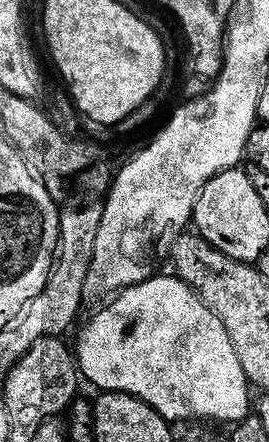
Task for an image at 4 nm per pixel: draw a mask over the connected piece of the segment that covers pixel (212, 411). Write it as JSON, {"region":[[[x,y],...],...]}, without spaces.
{"region":[[[151,275],[138,285],[129,285],[129,287],[123,289],[113,300],[106,303],[111,303],[111,305],[103,304],[101,306],[103,309],[83,327],[83,347],[86,349],[94,349],[99,345],[99,347],[102,348],[102,357],[79,356],[76,364],[80,370],[81,376],[85,378],[85,380],[87,377],[87,379],[95,385],[95,390],[130,393],[132,396],[140,398],[142,401],[149,401],[151,407],[153,407],[161,417],[165,417],[166,420],[171,423],[182,421],[185,417],[211,417],[214,421],[230,421],[229,423],[243,421],[252,409],[252,401],[250,405],[252,386],[244,375],[244,367],[240,367],[240,359],[236,359],[236,347],[232,347],[232,339],[228,339],[228,331],[224,331],[224,323],[220,323],[218,316],[213,313],[211,309],[198,298],[197,293],[195,293],[190,286],[181,281],[177,275],[169,275],[170,277],[158,276],[159,275]]]}

